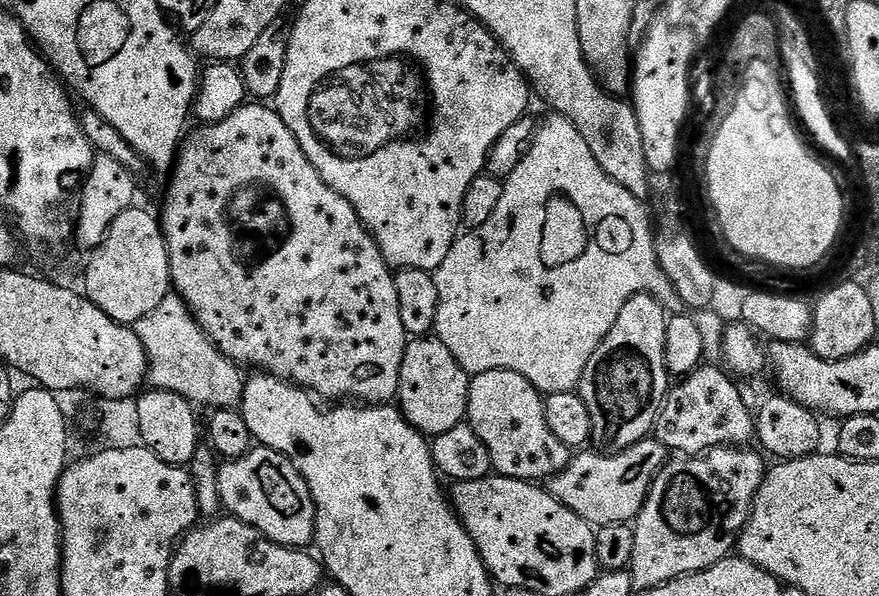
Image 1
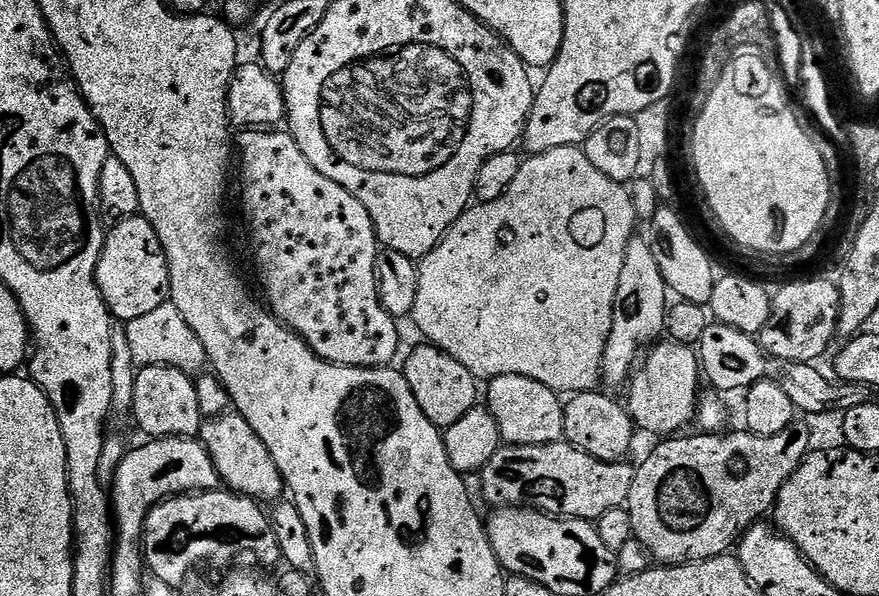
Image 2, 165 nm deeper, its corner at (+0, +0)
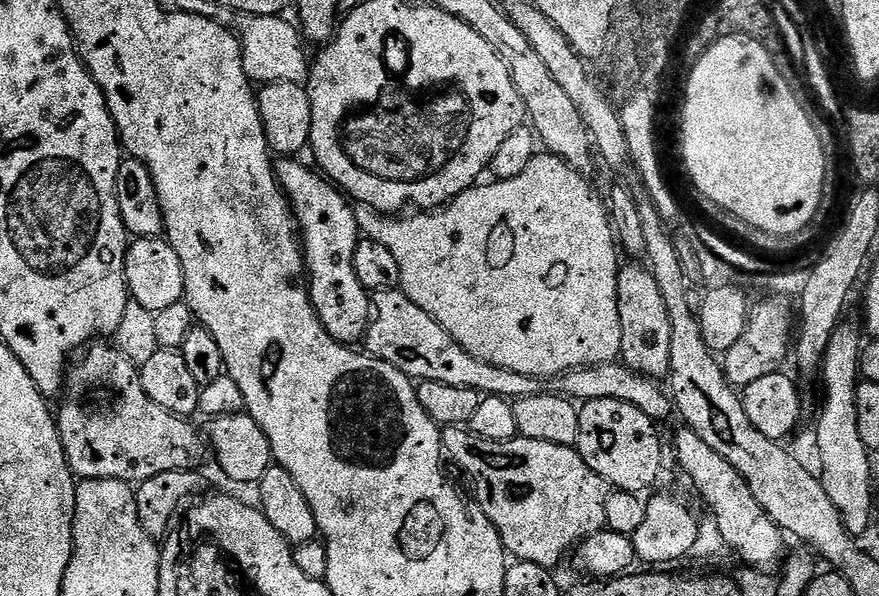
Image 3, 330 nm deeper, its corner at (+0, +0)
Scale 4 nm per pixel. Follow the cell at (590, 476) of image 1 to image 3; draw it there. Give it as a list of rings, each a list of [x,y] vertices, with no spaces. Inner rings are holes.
[[[448,426],[442,432],[442,452],[472,479],[472,484],[476,487],[475,503],[480,505],[486,518],[490,518],[498,530],[509,557],[556,570],[568,551],[569,555],[583,540],[605,531],[606,498],[610,485],[601,476],[594,474],[590,466],[586,466],[575,447],[523,438],[490,442],[478,438],[467,427]]]

